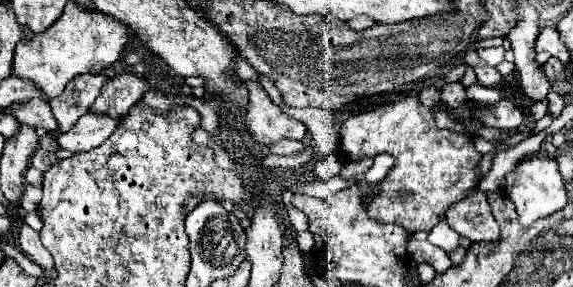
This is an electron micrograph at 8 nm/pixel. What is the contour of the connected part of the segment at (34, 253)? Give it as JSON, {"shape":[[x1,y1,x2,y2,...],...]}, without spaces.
{"shape":[[23,225,21,227,19,245,21,245,21,251,33,263,37,263,41,269,45,269,45,271,51,271,53,269,53,257,51,257,51,253,43,247,43,243,39,239,39,233,35,229,31,229,29,225]]}

